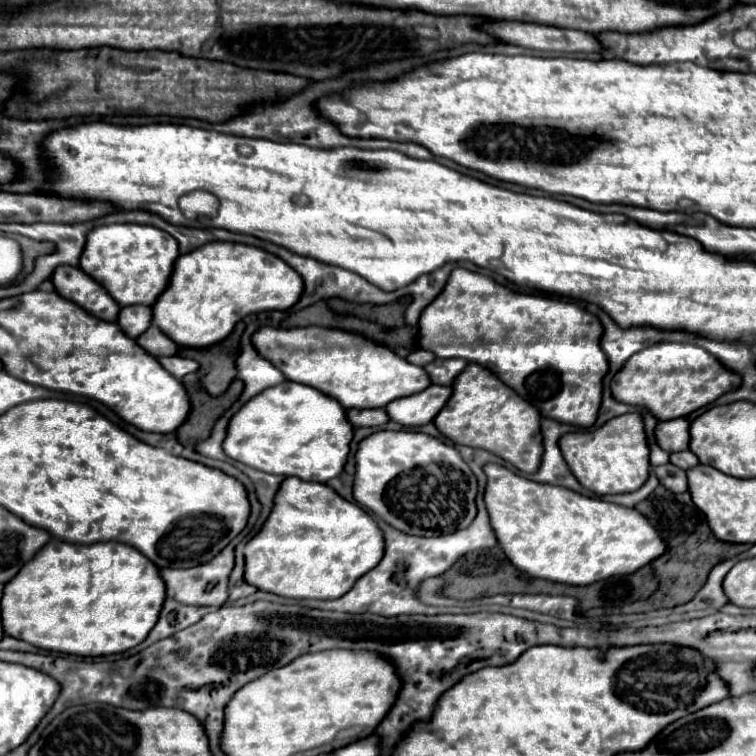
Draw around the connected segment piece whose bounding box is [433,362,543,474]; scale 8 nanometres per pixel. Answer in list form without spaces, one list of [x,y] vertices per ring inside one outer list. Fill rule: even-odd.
[[[467,364],[467,368],[453,382],[453,394],[435,416],[433,424],[437,430],[453,440],[455,444],[483,448],[507,462],[521,472],[535,472],[539,468],[539,456],[543,454],[539,436],[539,410],[521,396],[517,396],[507,384],[503,384],[491,370],[479,364]]]

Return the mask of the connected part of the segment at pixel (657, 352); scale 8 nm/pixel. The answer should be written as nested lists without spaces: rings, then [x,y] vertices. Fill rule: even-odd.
[[[661,342],[633,354],[625,362],[611,380],[611,394],[619,402],[647,408],[657,420],[673,420],[711,404],[721,394],[739,386],[741,376],[719,364],[719,360],[701,346],[687,342]]]

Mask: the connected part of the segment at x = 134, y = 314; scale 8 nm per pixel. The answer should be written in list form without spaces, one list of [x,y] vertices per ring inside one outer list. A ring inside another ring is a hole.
[[[137,304],[137,306],[125,306],[119,310],[117,314],[117,324],[119,328],[123,328],[123,332],[135,340],[135,336],[139,336],[139,332],[143,332],[143,328],[147,328],[147,324],[151,324],[151,308]]]

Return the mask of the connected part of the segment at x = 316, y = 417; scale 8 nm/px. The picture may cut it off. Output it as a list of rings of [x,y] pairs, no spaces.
[[[285,380],[261,390],[231,416],[223,452],[261,472],[327,482],[341,474],[351,438],[353,428],[347,424],[345,408],[315,388]]]

